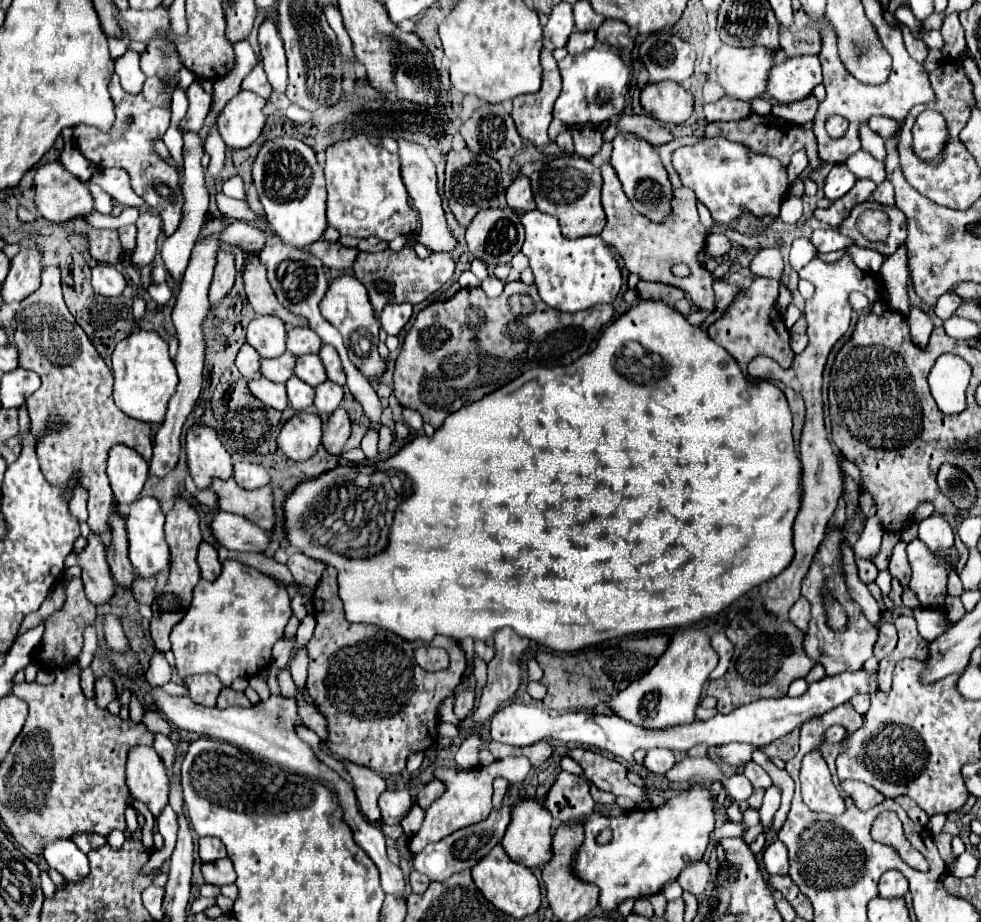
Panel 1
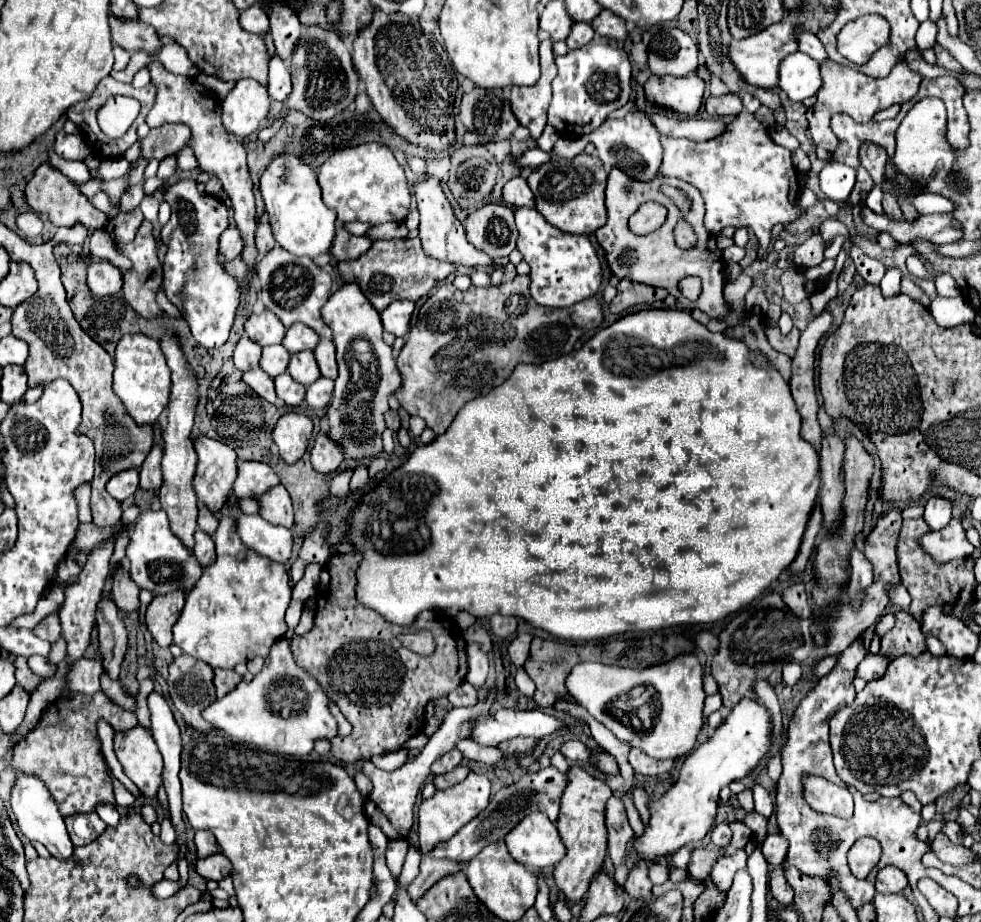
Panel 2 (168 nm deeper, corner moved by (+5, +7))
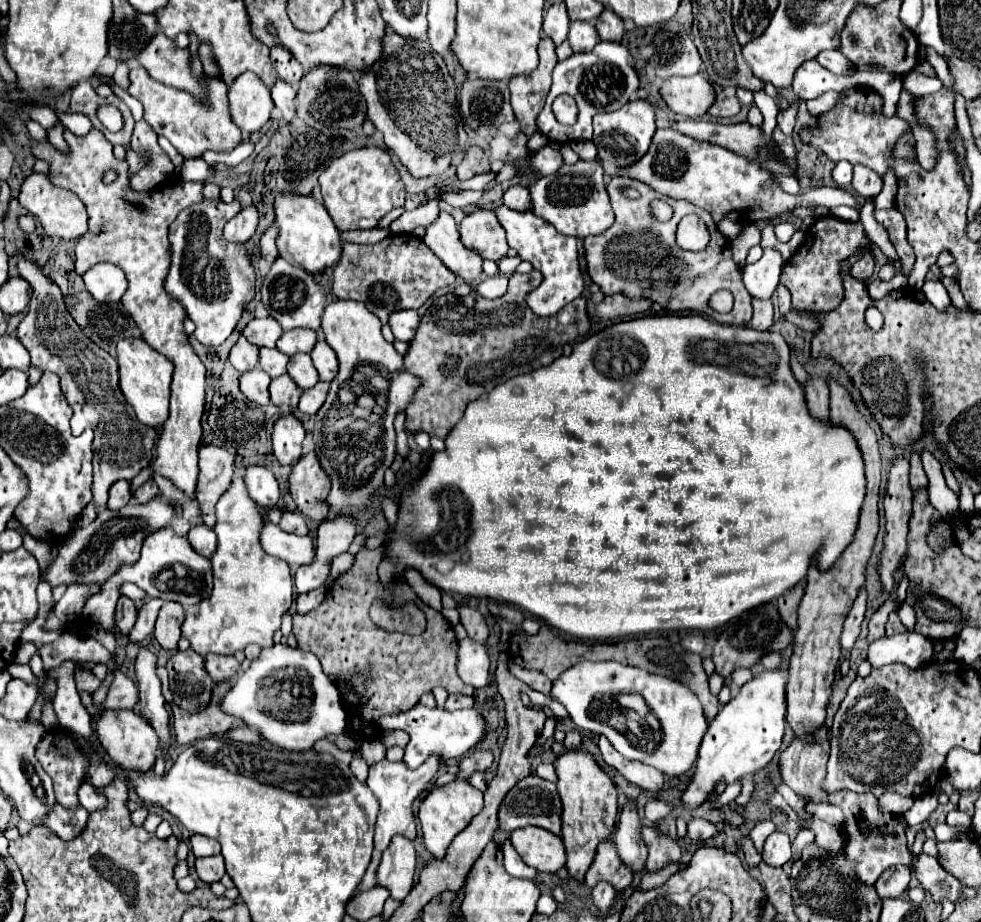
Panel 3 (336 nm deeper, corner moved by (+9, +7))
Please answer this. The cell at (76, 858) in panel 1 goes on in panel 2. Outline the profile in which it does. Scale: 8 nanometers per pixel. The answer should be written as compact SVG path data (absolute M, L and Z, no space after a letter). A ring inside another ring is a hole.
M13 770L13 774L15 774L15 784L13 784L13 790L11 790L9 804L11 804L11 810L17 818L21 832L29 840L39 840L41 844L45 844L45 848L55 858L69 858L69 854L73 854L73 844L71 844L69 834L65 830L65 822L63 822L63 816L57 808L55 798L49 794L49 790L41 782L41 778L37 778L35 774L19 772L19 770Z

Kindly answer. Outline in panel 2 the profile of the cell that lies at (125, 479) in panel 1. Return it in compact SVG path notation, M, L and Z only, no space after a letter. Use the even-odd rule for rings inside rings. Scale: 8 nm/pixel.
M125 470L123 474L115 474L109 484L107 490L113 498L117 498L119 502L127 502L129 498L133 498L135 490L139 488L139 474L137 470Z

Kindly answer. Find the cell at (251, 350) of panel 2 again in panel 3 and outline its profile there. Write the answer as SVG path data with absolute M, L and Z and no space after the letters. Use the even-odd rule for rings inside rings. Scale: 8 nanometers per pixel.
M239 336L237 344L231 348L229 362L239 370L239 372L249 372L259 366L259 348L247 342L243 336Z

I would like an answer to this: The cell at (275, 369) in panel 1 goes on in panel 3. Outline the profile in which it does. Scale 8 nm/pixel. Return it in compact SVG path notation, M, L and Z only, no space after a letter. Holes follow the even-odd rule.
M261 348L259 352L259 366L271 376L277 378L281 374L285 374L285 366L289 362L289 356L281 354L277 348Z

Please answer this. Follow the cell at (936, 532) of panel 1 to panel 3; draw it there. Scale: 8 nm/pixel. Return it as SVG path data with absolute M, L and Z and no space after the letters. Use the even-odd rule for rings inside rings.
M929 452L921 454L921 462L923 462L923 470L929 478L929 484L927 484L929 486L929 490L927 490L929 504L933 504L933 508L937 508L937 512L943 516L943 520L951 520L959 512L959 500L945 484L941 464Z

